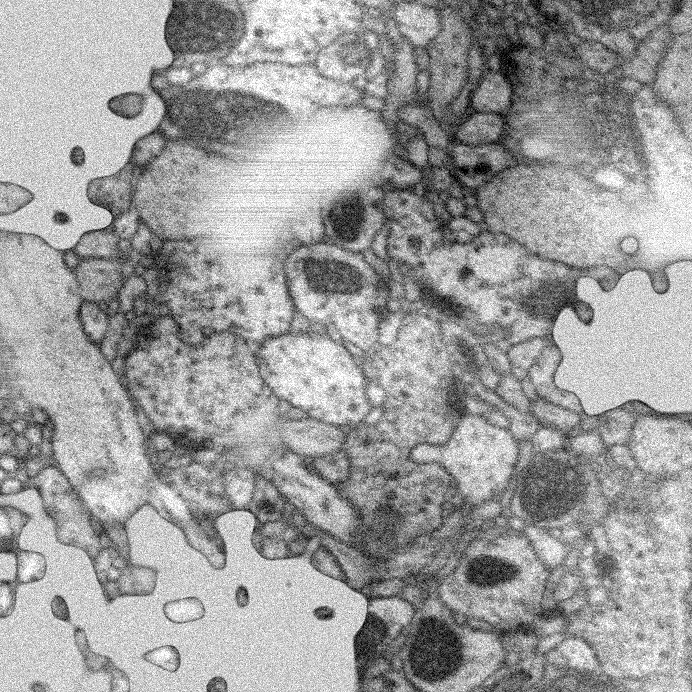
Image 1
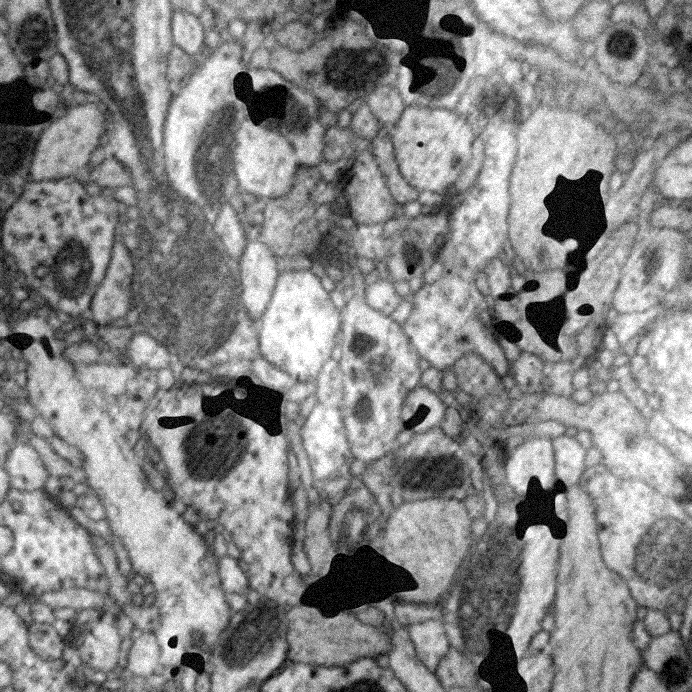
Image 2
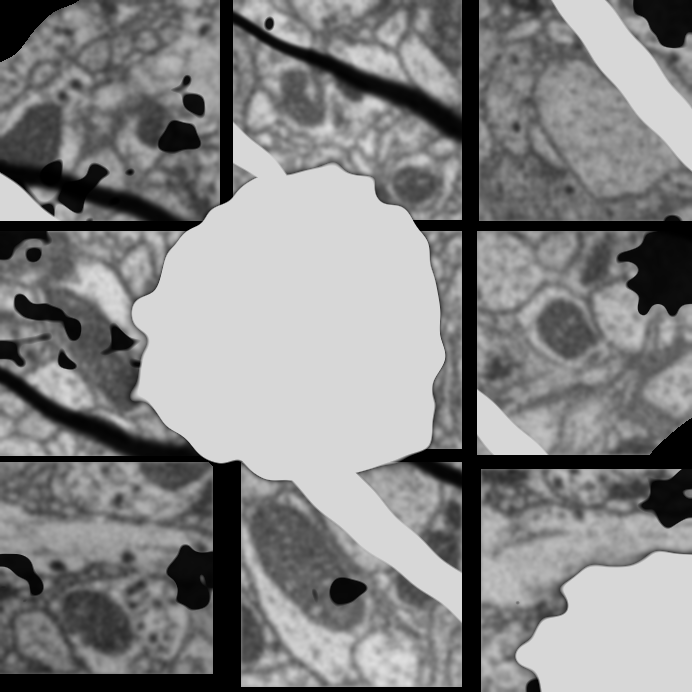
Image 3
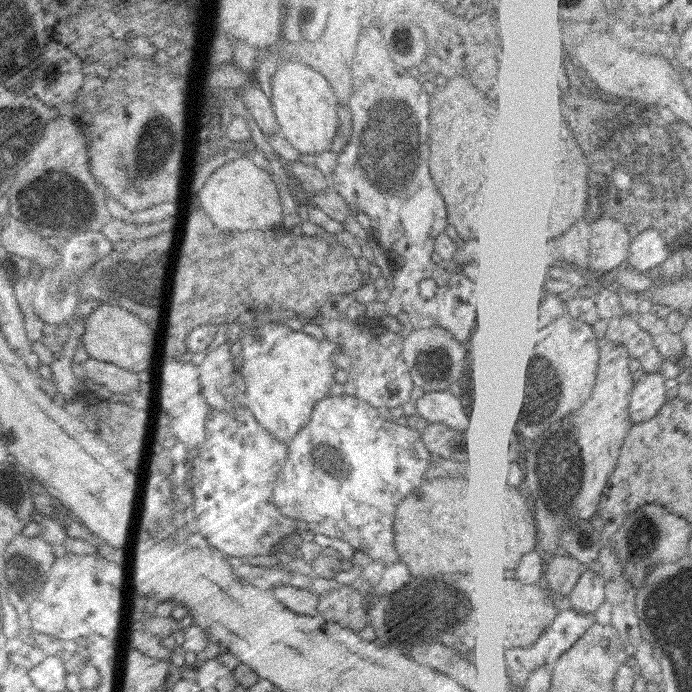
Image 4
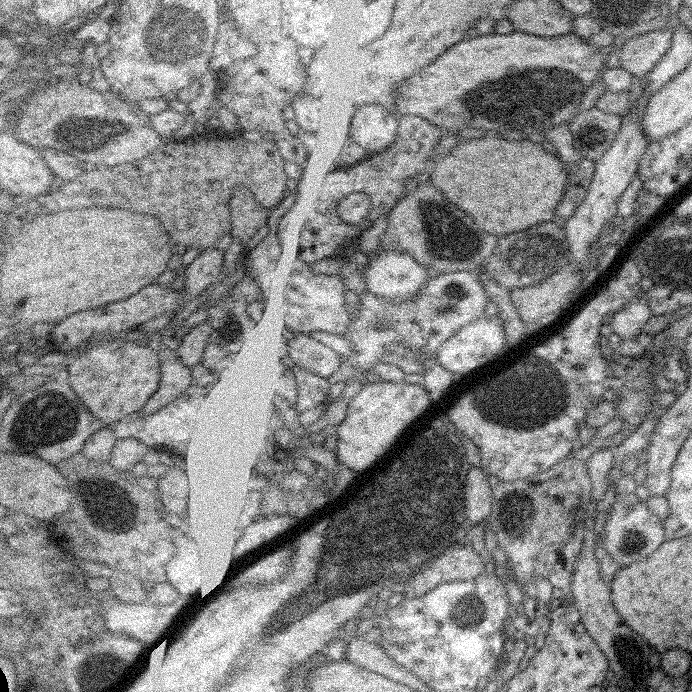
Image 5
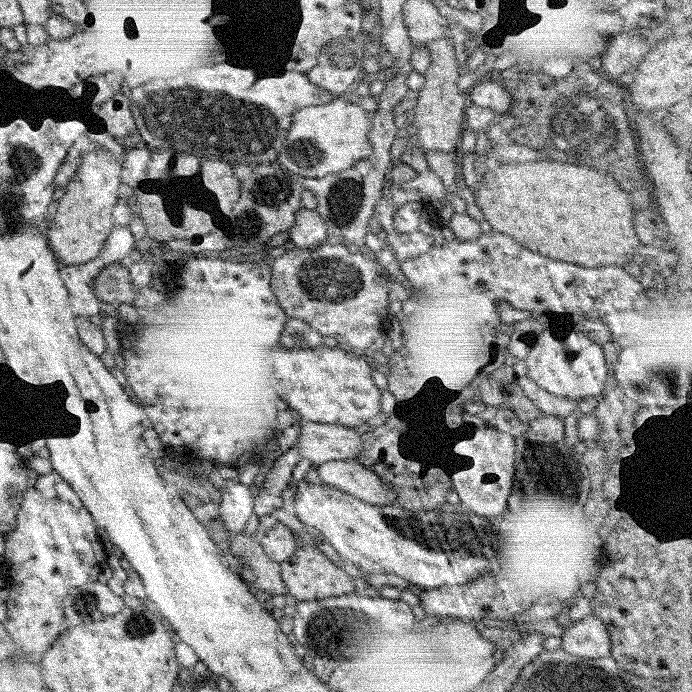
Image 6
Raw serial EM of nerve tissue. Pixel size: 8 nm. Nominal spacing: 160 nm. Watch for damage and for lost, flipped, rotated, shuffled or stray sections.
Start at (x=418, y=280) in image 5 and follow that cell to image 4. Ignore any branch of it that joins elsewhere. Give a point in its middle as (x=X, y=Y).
(x=442, y=409)

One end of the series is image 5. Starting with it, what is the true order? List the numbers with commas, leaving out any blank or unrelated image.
5, 2, 3, 6, 1, 4

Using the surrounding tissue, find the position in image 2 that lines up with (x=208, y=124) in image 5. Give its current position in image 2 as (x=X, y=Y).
(x=604, y=362)

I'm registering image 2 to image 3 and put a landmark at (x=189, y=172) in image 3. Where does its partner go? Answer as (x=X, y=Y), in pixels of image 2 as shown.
(x=280, y=565)

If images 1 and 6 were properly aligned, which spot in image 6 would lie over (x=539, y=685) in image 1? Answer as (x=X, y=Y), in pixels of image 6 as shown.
(x=546, y=681)

